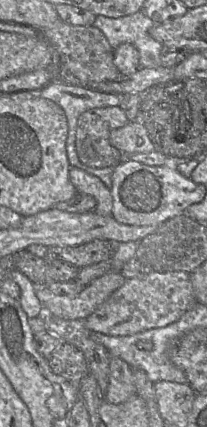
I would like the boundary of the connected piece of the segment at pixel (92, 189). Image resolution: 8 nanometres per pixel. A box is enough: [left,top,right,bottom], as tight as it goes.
[69,167,113,216]

